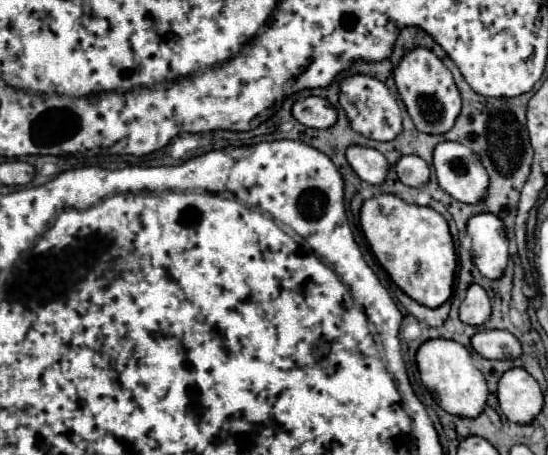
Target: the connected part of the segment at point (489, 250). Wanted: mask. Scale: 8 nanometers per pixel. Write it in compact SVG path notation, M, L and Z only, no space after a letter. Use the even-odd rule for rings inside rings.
M477 213L467 221L467 235L473 241L473 263L477 269L489 277L499 279L507 267L507 237L505 227L497 215Z

